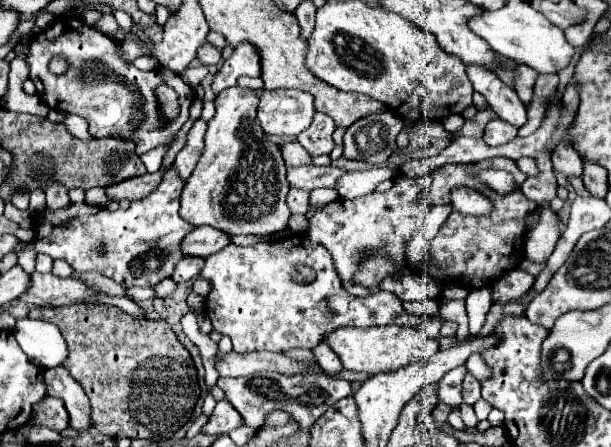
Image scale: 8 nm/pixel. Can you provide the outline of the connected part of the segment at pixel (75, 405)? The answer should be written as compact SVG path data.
M54 367L44 371L48 393L52 397L60 397L66 405L66 411L70 415L70 429L72 431L84 431L92 427L90 419L90 399L86 391L82 391L82 385L66 371L66 367Z

